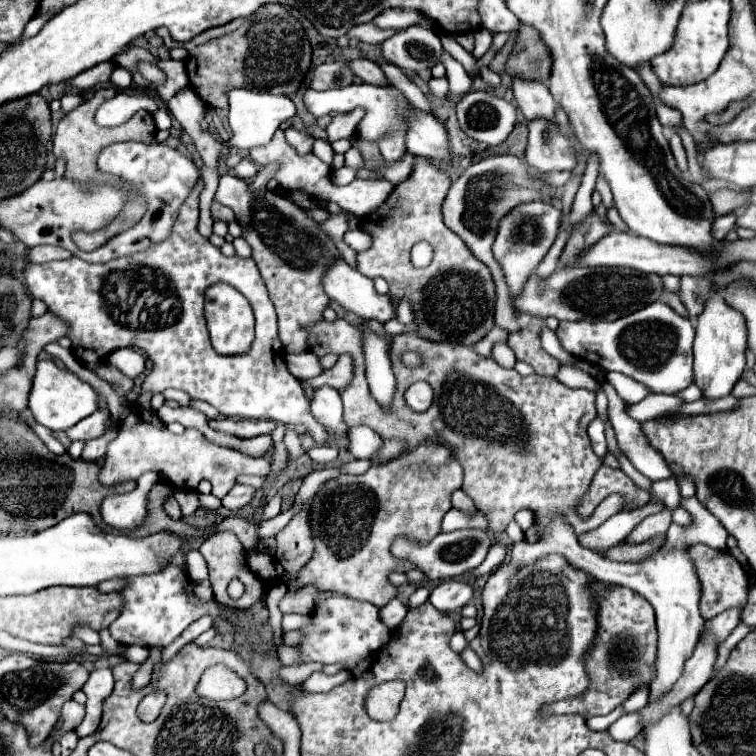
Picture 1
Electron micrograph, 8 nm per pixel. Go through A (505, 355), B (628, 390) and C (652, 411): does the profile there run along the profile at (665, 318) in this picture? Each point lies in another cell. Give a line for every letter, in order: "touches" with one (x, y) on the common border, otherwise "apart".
A: apart
B: touches (631, 378)
C: touches (663, 393)

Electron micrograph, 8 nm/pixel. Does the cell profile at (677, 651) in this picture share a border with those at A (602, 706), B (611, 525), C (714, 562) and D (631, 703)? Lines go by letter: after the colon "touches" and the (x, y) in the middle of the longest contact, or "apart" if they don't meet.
A: touches (655, 623)
B: touches (583, 546)
C: touches (698, 581)
D: touches (648, 693)

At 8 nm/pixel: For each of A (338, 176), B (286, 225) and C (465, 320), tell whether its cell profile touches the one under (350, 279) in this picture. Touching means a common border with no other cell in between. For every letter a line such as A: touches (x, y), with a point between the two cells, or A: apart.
A: apart
B: touches (323, 279)
C: touches (364, 274)

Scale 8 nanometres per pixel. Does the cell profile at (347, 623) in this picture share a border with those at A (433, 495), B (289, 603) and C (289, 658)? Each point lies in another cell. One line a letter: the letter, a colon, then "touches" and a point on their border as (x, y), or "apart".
A: touches (355, 598)
B: touches (314, 604)
C: touches (300, 654)

